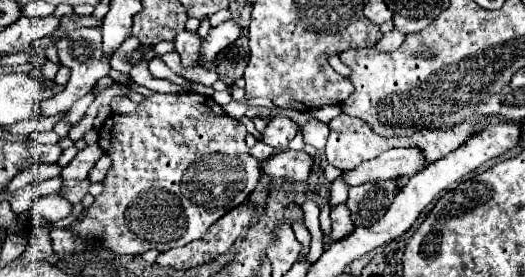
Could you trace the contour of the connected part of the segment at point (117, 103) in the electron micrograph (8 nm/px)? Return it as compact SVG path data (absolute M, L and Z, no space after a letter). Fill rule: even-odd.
M126 96L114 97L110 103L112 112L115 114L132 113L137 109L137 104Z

